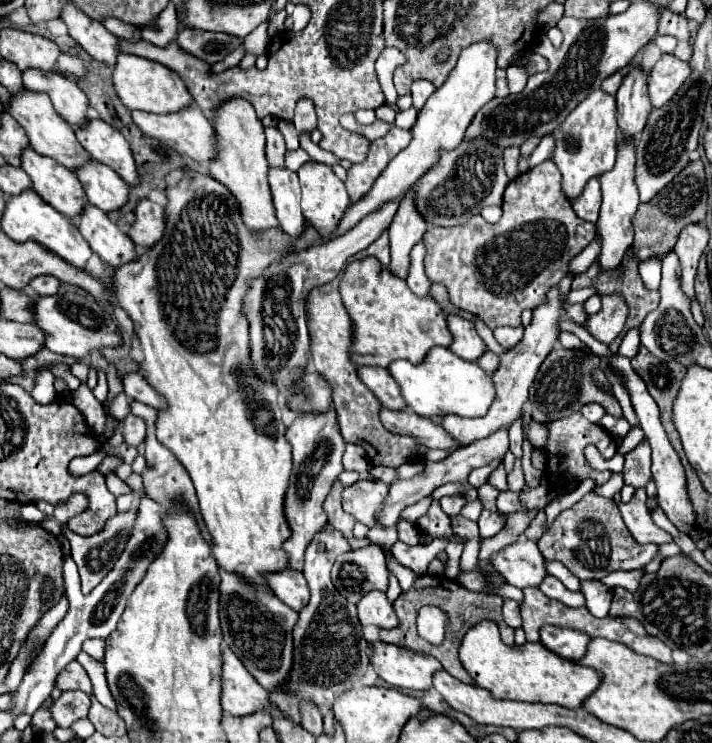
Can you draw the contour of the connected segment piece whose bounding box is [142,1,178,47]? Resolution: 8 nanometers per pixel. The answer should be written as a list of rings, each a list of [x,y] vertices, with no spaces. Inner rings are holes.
[[[170,1],[166,7],[166,11],[162,11],[158,15],[158,27],[144,27],[142,29],[142,39],[165,47],[169,42],[172,42],[177,36],[178,20],[176,8]]]

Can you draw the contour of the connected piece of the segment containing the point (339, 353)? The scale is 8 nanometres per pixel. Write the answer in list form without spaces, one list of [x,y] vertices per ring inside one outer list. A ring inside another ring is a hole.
[[[338,281],[324,283],[322,287],[314,287],[306,299],[306,315],[308,315],[308,331],[310,331],[310,351],[314,359],[314,369],[328,379],[334,391],[334,409],[338,415],[340,433],[346,443],[354,443],[366,449],[366,455],[372,465],[400,465],[404,461],[416,459],[424,455],[422,449],[414,439],[400,437],[386,431],[378,419],[380,403],[368,391],[368,387],[358,379],[356,365],[350,361],[348,347],[350,347],[350,317],[340,301]]]

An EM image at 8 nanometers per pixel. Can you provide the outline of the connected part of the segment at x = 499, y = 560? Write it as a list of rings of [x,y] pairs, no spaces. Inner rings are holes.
[[[534,541],[524,543],[512,543],[498,551],[498,555],[492,559],[494,569],[510,583],[520,589],[526,587],[538,587],[542,579],[548,575],[546,571],[546,559],[542,559],[542,553],[538,551]]]

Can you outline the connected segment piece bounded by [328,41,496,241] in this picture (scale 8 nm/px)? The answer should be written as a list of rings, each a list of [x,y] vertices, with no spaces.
[[[480,41],[480,43],[472,43],[470,47],[462,49],[458,63],[452,69],[452,73],[448,75],[446,83],[442,83],[442,87],[438,87],[434,91],[434,95],[426,101],[426,105],[418,111],[418,119],[410,131],[412,133],[410,145],[390,161],[386,171],[382,171],[382,175],[376,179],[374,187],[366,193],[366,199],[358,199],[358,203],[348,205],[348,209],[344,211],[344,217],[340,219],[338,227],[334,229],[334,235],[330,235],[328,241],[332,241],[336,235],[344,235],[360,219],[378,211],[388,201],[402,197],[426,171],[430,171],[430,167],[434,163],[438,163],[438,151],[452,151],[454,147],[458,147],[458,143],[462,143],[464,131],[470,125],[470,121],[474,119],[474,115],[496,95],[494,71],[496,71],[494,45]]]

